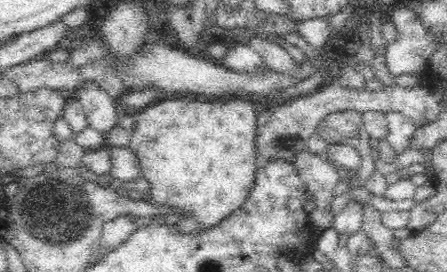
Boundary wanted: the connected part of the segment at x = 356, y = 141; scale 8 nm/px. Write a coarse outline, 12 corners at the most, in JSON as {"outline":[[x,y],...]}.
{"outline":[[362,113],[330,114],[315,135],[329,146],[352,146],[362,156],[374,149]]}

